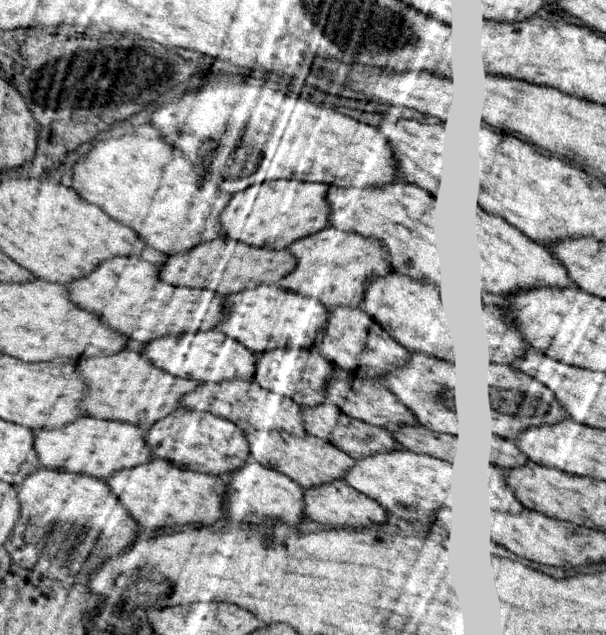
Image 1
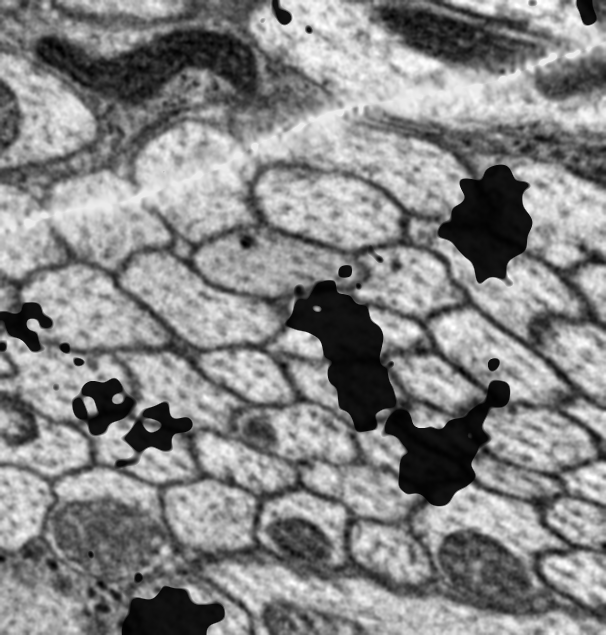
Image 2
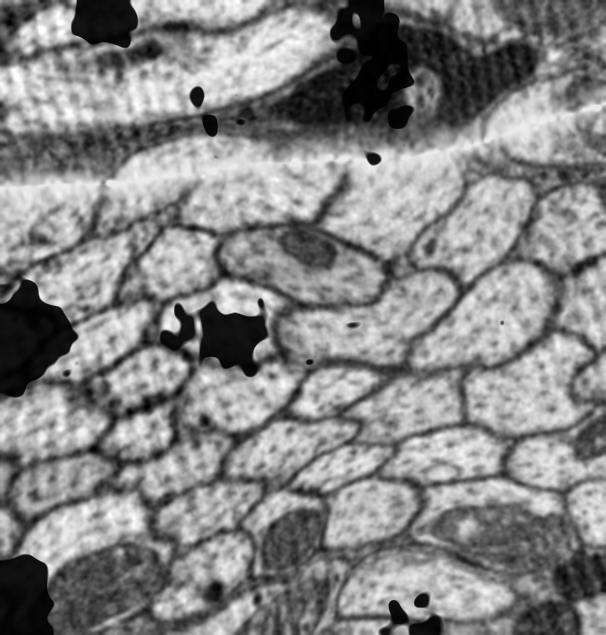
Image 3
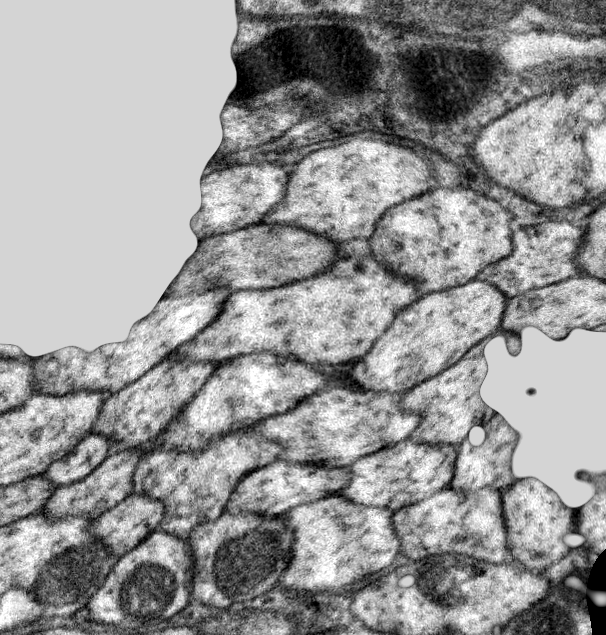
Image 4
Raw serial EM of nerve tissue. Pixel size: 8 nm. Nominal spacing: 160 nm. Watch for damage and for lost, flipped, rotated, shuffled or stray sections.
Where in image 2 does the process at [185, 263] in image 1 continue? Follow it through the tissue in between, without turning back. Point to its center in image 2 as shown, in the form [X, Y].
[259, 262]

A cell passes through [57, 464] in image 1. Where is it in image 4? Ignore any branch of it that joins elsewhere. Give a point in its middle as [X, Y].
[397, 476]

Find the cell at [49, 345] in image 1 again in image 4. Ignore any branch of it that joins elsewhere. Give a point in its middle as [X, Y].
[436, 333]

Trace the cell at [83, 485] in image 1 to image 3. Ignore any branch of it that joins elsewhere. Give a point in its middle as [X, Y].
[503, 525]

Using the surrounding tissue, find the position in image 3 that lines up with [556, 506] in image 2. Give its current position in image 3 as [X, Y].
[36, 508]

